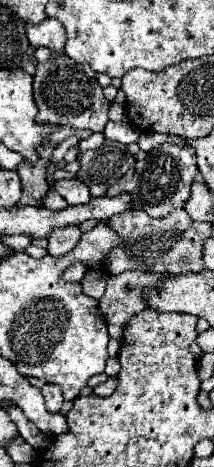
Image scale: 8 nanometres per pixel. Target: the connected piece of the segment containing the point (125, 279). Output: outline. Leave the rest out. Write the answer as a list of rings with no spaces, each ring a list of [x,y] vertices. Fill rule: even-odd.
[[[125,271],[117,277],[109,277],[105,295],[99,301],[107,323],[123,327],[131,315],[147,309],[147,303],[143,303],[143,291],[147,291],[147,287],[151,285],[159,287],[159,283],[167,279],[167,275],[169,273]]]

